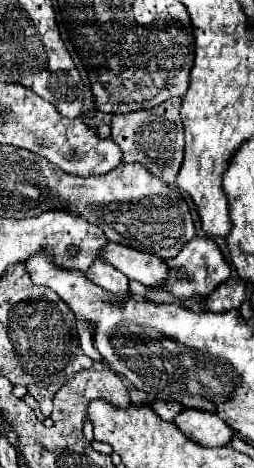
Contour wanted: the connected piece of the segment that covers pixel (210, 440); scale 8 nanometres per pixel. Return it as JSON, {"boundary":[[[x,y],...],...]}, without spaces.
{"boundary":[[[193,408],[181,410],[173,418],[173,424],[199,446],[227,446],[235,434],[217,414]]]}

